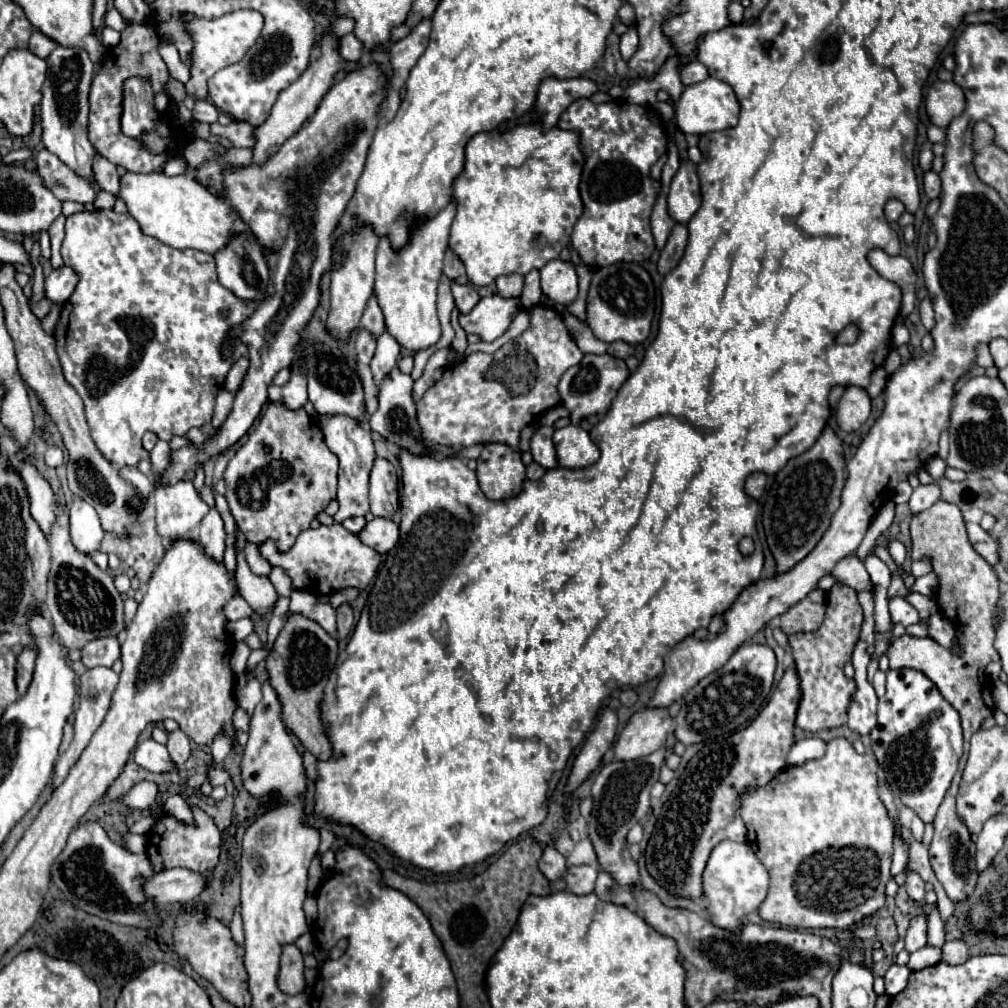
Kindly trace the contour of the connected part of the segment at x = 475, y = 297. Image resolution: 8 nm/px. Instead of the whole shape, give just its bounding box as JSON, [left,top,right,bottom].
[452,281,480,313]

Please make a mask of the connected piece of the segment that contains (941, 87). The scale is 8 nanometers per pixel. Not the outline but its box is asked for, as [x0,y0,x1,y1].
[926,81,966,129]

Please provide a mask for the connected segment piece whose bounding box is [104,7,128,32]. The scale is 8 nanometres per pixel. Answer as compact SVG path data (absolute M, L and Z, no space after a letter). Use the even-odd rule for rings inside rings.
M115 7L108 10L104 18L105 26L111 27L119 32L123 31L127 26L124 18L120 15Z

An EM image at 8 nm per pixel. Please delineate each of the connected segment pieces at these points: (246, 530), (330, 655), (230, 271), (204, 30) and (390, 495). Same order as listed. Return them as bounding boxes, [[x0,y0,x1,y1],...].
[[224,401,338,551],[268,613,338,761],[214,235,270,303],[182,9,264,99],[370,457,400,519]]

